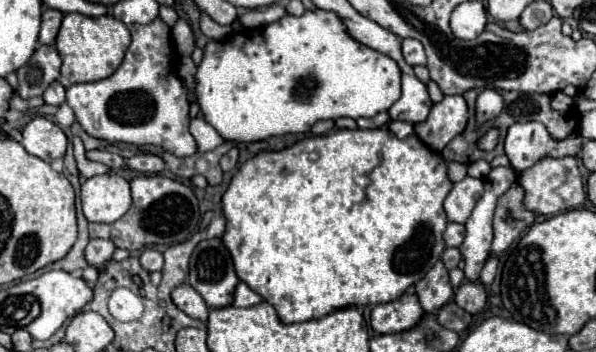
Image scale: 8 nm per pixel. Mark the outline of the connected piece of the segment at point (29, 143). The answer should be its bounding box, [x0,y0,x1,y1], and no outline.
[22,117,66,163]

